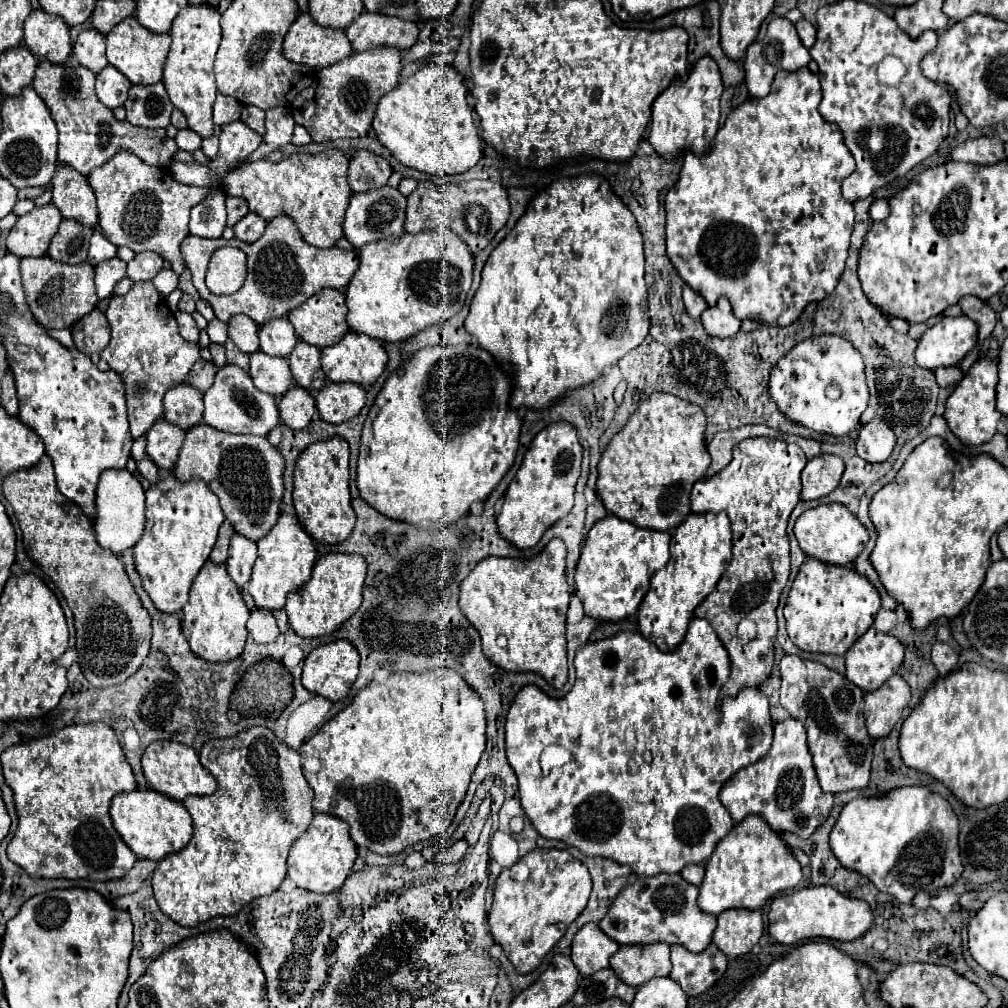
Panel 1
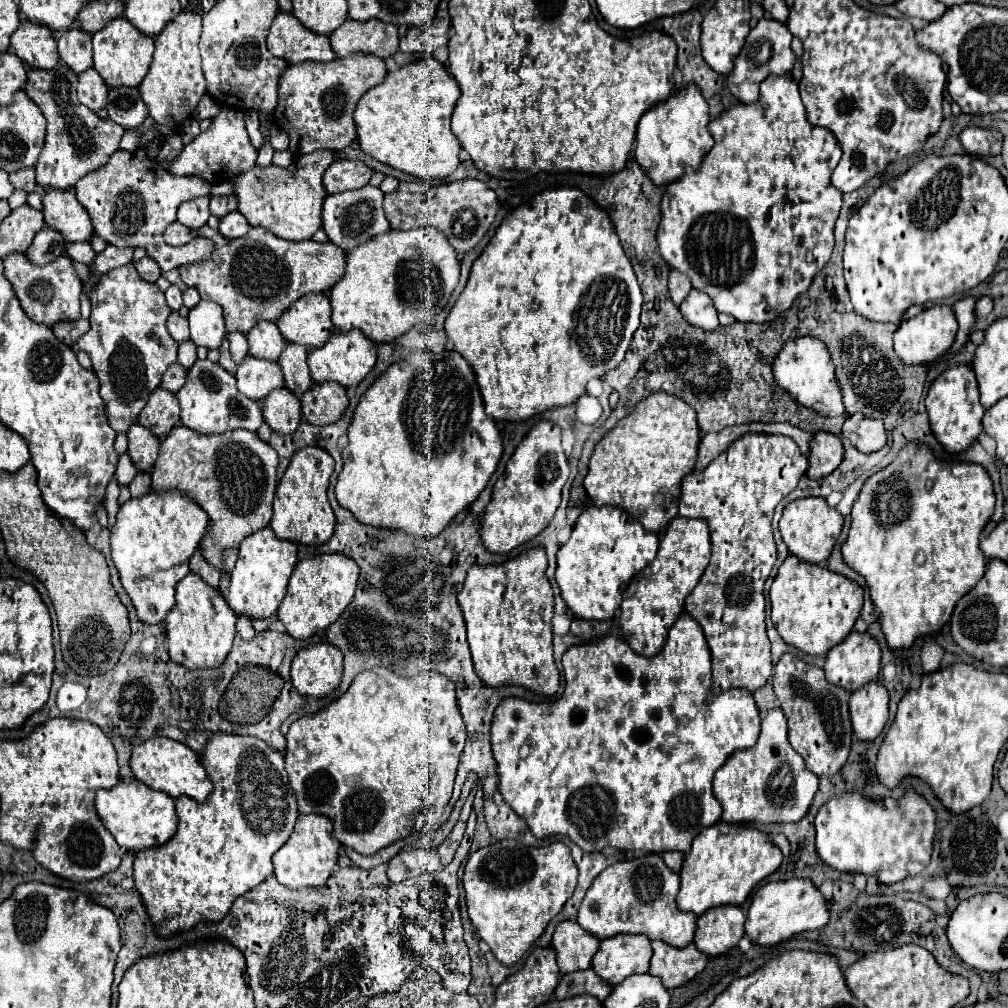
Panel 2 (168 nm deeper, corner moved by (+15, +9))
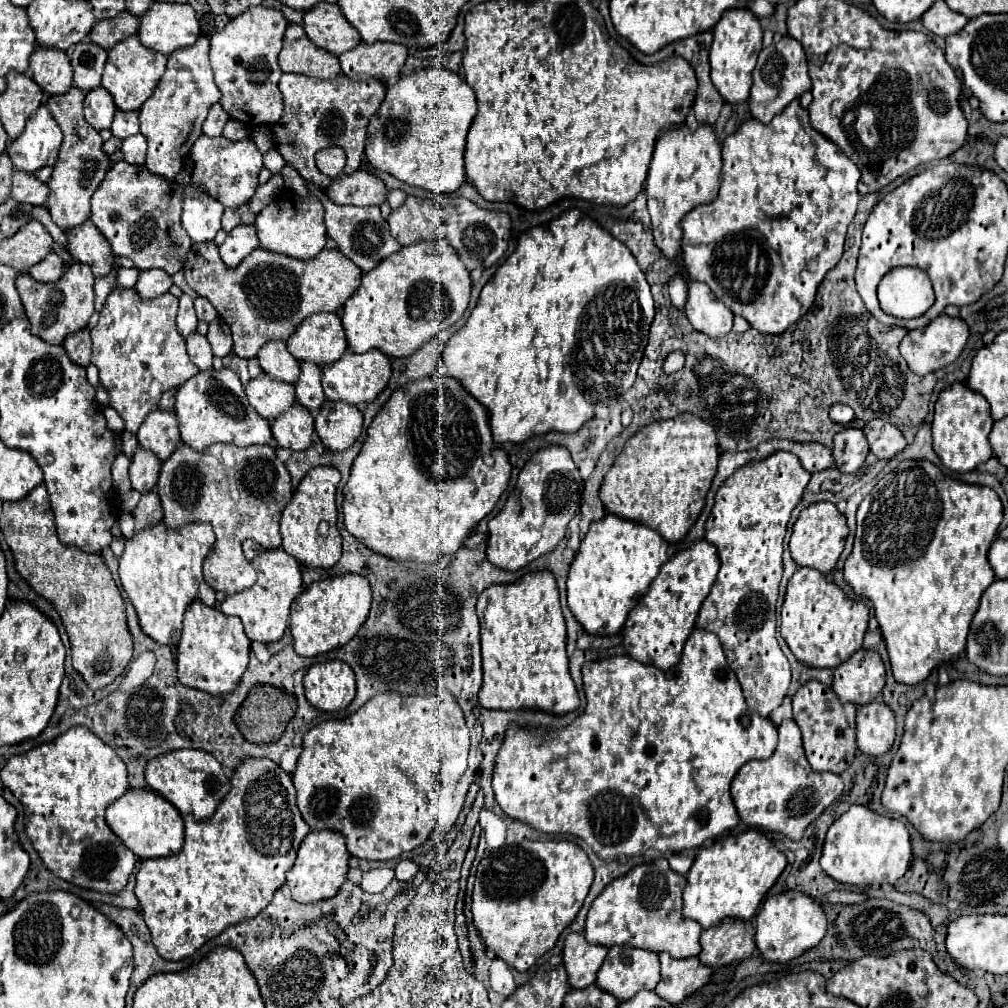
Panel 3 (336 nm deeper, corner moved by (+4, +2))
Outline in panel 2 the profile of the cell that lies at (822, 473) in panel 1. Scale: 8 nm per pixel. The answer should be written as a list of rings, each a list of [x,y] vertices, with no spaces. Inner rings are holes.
[[[817,432],[809,446],[809,468],[805,472],[807,478],[817,480],[831,474],[843,460],[843,444],[837,436],[829,432]]]

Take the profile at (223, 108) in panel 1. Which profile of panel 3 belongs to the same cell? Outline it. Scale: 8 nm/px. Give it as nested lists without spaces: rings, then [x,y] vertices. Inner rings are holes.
[[[216,103],[216,105],[212,107],[212,111],[208,113],[208,119],[206,119],[206,123],[204,123],[204,133],[206,133],[208,137],[220,137],[226,121],[228,121],[228,115],[224,115],[224,109],[220,107],[220,103]]]

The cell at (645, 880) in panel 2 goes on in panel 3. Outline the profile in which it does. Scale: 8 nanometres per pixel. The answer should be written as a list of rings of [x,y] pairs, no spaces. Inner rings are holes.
[[[658,857],[650,863],[638,865],[626,875],[614,879],[604,891],[594,899],[588,917],[586,917],[586,927],[584,927],[584,937],[592,945],[604,945],[604,947],[614,947],[614,945],[624,945],[624,947],[640,947],[646,951],[666,951],[672,957],[692,957],[700,953],[700,933],[702,927],[696,921],[684,919],[682,917],[682,891],[684,891],[686,879],[678,873],[674,873],[668,865],[666,857]]]

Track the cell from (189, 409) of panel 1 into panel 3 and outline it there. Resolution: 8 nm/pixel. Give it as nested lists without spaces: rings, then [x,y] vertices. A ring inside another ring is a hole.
[[[154,409],[140,425],[136,437],[140,447],[152,451],[160,461],[166,461],[180,443],[176,415],[172,411]]]

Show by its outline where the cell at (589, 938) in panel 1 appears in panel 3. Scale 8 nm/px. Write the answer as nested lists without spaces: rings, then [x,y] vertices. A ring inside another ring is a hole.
[[[570,933],[564,941],[564,967],[568,973],[570,987],[580,989],[596,981],[596,973],[606,957],[608,949],[590,945],[582,933]]]

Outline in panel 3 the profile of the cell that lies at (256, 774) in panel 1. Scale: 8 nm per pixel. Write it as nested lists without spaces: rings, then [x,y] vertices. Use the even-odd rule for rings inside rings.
[[[248,759],[246,763],[242,763],[234,777],[232,777],[232,789],[230,793],[224,797],[224,801],[220,803],[220,807],[216,809],[216,813],[208,819],[208,821],[194,821],[194,817],[186,817],[184,819],[184,847],[178,855],[174,857],[160,857],[160,859],[146,859],[142,861],[142,867],[138,871],[138,877],[136,877],[136,885],[134,885],[134,895],[138,897],[138,903],[140,903],[140,913],[150,929],[150,935],[152,935],[152,943],[158,951],[160,957],[168,959],[168,961],[180,961],[180,959],[186,959],[190,957],[196,949],[200,949],[206,941],[214,939],[216,935],[220,935],[228,925],[234,925],[234,923],[240,923],[240,921],[246,921],[246,919],[252,919],[256,917],[274,897],[274,893],[284,885],[286,881],[286,873],[292,869],[294,861],[296,861],[296,853],[298,853],[298,847],[302,843],[302,839],[310,833],[310,827],[304,823],[304,819],[300,817],[300,811],[296,807],[296,791],[292,787],[292,777],[288,773],[284,773],[274,761],[270,759]]]

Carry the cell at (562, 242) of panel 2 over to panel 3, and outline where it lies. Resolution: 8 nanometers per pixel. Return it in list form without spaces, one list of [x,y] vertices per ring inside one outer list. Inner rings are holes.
[[[578,209],[566,211],[562,217],[550,223],[548,231],[542,231],[540,227],[534,227],[520,235],[516,251],[500,265],[496,275],[490,279],[490,283],[484,285],[478,305],[474,307],[472,315],[466,321],[466,327],[462,327],[458,333],[454,333],[442,353],[437,370],[440,375],[452,377],[462,383],[462,387],[488,409],[488,423],[492,429],[494,443],[502,447],[504,443],[524,443],[532,435],[544,435],[548,431],[560,431],[560,433],[574,433],[582,425],[586,425],[590,419],[594,419],[594,409],[598,403],[606,405],[612,399],[620,399],[634,383],[636,369],[642,361],[644,347],[648,343],[648,329],[654,319],[654,301],[650,293],[650,285],[646,283],[644,273],[640,271],[634,255],[620,243],[618,239],[612,239],[608,231],[604,231],[596,221],[592,221],[586,213]]]

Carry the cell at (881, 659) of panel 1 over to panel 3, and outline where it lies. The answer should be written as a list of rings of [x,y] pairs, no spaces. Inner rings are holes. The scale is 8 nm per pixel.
[[[860,649],[834,669],[832,689],[840,703],[866,705],[878,697],[886,681],[884,663],[876,651]]]

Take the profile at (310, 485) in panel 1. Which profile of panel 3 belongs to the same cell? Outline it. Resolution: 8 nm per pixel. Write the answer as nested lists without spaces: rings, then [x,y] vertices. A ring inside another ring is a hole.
[[[314,467],[306,479],[298,485],[292,501],[282,511],[280,533],[282,549],[292,555],[300,565],[310,569],[328,569],[342,555],[342,537],[336,527],[336,487],[340,483],[340,471],[334,467]]]

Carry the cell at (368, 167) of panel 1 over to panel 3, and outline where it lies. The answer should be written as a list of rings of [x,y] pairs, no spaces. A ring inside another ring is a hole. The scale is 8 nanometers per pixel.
[[[354,171],[352,175],[338,177],[326,195],[340,205],[382,205],[386,201],[384,183],[366,171]]]

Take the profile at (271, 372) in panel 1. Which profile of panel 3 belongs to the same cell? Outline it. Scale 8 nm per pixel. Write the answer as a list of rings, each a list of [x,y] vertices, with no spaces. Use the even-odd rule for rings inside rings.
[[[264,373],[246,385],[246,397],[256,413],[266,421],[274,421],[276,415],[284,413],[296,401],[292,385],[274,381]]]

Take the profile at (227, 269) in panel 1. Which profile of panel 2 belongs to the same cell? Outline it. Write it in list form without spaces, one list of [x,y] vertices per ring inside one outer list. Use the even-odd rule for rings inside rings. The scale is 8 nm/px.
[[[143,148],[135,152],[113,152],[107,164],[85,174],[75,184],[75,194],[89,212],[97,236],[105,238],[117,248],[145,248],[161,270],[179,268],[183,264],[203,264],[215,254],[213,240],[206,238],[194,238],[181,247],[167,246],[163,240],[163,230],[175,220],[179,204],[191,198],[209,196],[211,184],[197,176],[169,174],[157,160],[151,160]]]

